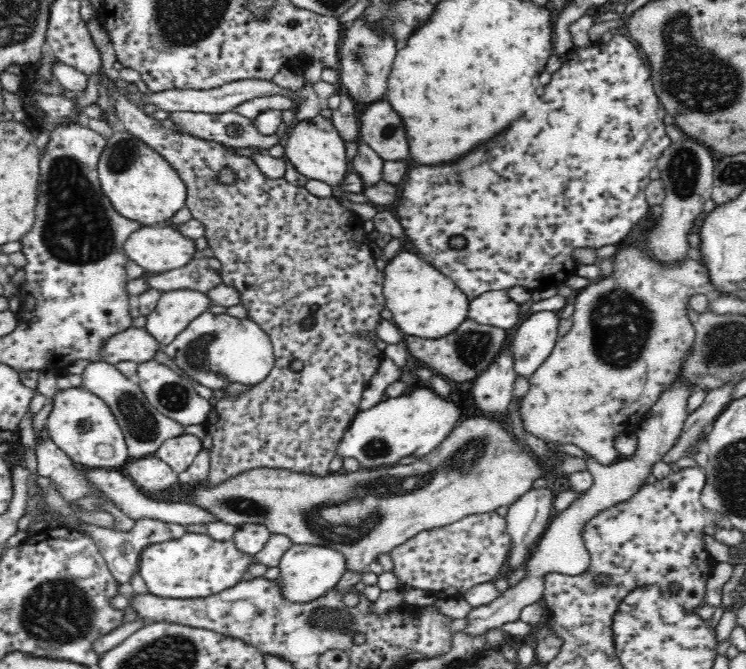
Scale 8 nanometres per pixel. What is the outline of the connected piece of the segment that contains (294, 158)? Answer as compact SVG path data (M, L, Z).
M318 113L311 119L302 119L294 124L290 130L288 137L283 141L285 147L284 159L287 161L289 168L296 172L300 172L308 181L320 181L329 191L333 193L336 199L343 198L352 202L352 204L360 204L367 202L367 198L363 194L358 194L342 187L342 182L346 178L350 169L350 164L346 159L346 143L340 136L338 129L334 127L332 118Z

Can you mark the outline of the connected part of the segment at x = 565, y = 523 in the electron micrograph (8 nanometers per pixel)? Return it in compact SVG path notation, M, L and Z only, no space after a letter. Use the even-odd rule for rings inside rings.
M682 366L677 370L671 383L660 393L656 402L647 410L643 418L639 420L635 436L637 450L621 462L603 466L596 459L583 462L584 469L594 477L594 484L589 490L578 493L572 500L572 504L563 512L560 512L548 523L547 529L534 544L525 560L523 567L526 574L524 578L509 586L500 593L500 596L490 604L474 607L468 616L468 635L482 635L490 628L500 628L506 622L520 622L520 614L526 606L530 606L544 596L544 588L549 575L559 573L562 575L577 576L588 570L590 555L586 541L584 541L584 528L596 516L602 512L631 500L644 486L648 485L648 479L653 476L653 469L661 462L661 459L675 446L676 439L688 418L688 398L694 392L694 383L684 377Z

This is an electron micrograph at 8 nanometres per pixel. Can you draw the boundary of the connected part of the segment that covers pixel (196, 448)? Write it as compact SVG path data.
M186 433L185 436L170 438L163 442L154 455L180 474L192 466L194 459L202 450L202 440Z

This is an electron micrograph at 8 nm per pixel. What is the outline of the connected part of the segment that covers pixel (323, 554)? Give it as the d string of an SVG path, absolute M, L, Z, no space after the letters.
M294 544L282 556L279 567L282 569L282 577L278 579L283 584L282 593L294 602L316 600L320 595L335 589L349 570L346 555L340 549L315 544Z

